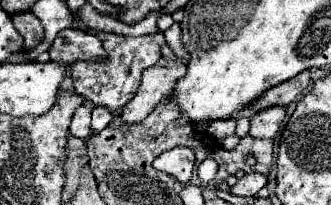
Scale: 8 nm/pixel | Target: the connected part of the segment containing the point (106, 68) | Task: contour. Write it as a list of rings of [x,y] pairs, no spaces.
[[[97,33],[101,39],[105,51],[109,53],[103,61],[79,61],[71,65],[71,79],[75,85],[75,91],[85,99],[91,101],[95,107],[107,107],[109,111],[123,109],[125,103],[129,103],[139,87],[141,73],[157,63],[161,59],[161,45],[165,45],[163,33],[145,35],[145,37],[121,37],[113,33]]]

